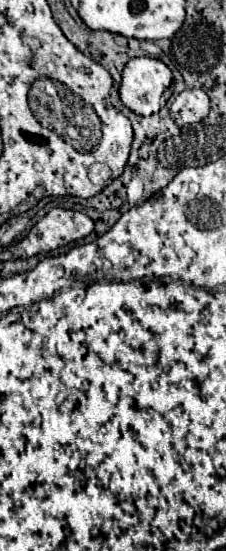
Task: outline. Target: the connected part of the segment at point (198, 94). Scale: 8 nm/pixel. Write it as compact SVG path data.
M184 89L172 103L170 115L178 125L194 125L210 111L210 99L202 89Z

